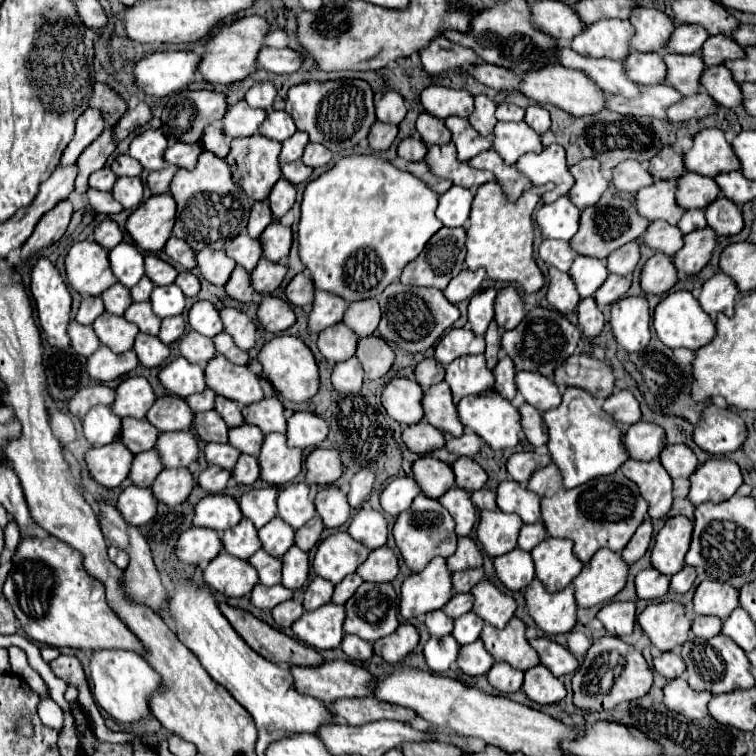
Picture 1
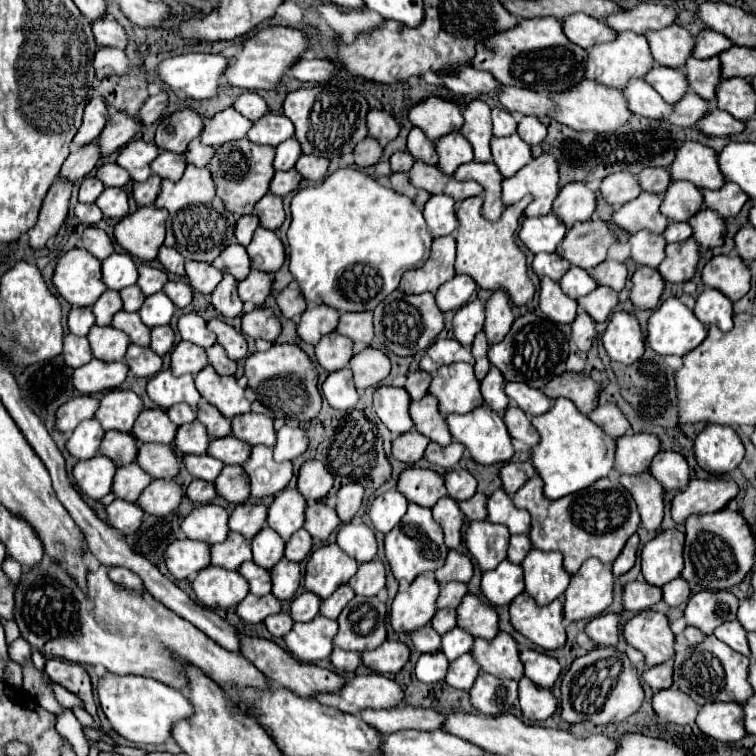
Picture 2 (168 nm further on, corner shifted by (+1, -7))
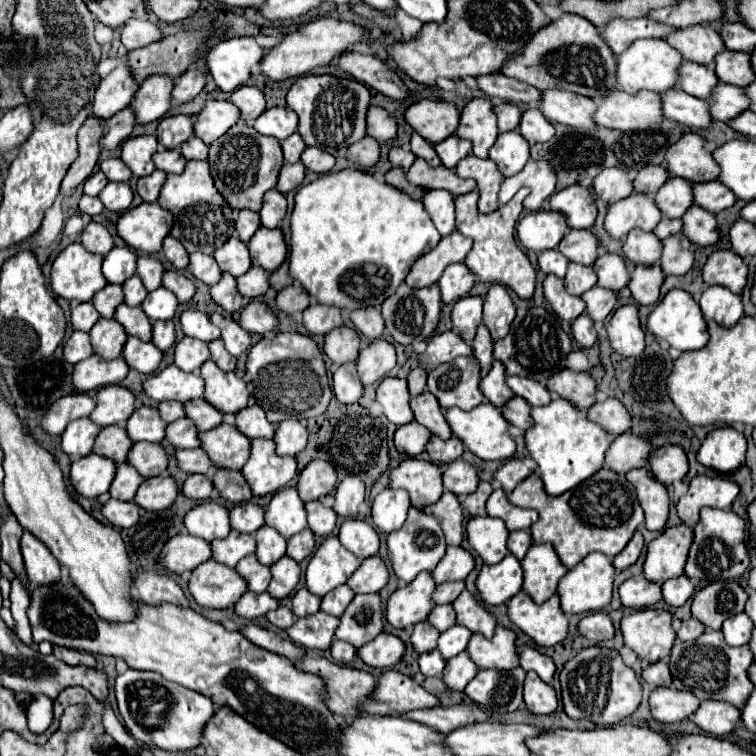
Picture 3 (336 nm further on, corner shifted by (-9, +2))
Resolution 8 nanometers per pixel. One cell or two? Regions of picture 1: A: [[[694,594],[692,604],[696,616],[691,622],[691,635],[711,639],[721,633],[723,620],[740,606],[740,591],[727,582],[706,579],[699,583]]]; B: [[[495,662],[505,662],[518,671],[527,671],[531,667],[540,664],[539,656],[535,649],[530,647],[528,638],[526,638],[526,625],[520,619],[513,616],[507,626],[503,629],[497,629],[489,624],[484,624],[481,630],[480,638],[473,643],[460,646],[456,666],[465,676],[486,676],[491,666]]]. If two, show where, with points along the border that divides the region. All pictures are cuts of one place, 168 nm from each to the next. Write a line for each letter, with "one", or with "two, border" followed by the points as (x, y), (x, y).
A: two, border (696, 616), (714, 615), (722, 620)
B: two, border (480, 637), (482, 645), (496, 661)

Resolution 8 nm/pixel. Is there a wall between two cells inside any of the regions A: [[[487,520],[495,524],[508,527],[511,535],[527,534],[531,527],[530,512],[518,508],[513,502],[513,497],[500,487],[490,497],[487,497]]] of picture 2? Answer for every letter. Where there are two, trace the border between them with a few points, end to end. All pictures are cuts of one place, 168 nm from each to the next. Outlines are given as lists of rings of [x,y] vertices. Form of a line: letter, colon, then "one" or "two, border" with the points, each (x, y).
A: one

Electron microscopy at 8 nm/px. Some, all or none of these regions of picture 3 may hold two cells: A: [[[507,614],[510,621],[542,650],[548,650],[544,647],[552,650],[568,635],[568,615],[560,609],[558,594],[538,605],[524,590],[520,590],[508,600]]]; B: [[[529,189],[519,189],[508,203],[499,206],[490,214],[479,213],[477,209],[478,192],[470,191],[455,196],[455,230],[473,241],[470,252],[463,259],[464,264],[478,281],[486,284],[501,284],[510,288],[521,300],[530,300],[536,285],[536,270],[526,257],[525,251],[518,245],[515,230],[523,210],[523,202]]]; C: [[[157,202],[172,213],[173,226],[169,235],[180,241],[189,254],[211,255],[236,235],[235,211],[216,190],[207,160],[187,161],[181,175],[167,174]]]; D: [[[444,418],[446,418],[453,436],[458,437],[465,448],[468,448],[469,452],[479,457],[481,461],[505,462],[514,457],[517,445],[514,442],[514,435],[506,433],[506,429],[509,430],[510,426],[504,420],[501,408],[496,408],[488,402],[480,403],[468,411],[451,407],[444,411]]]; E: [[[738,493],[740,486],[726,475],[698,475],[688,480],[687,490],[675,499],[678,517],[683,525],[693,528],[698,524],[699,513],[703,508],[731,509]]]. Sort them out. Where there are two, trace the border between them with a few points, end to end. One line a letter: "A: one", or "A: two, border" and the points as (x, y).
A: one
B: one
C: one
D: one
E: one

